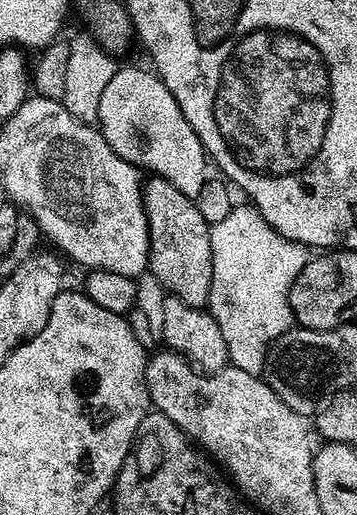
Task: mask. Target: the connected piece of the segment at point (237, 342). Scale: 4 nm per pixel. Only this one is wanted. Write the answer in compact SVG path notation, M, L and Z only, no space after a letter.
M252 204L234 205L231 212L222 222L210 225L211 260L213 275L211 276L211 292L209 293L209 315L219 324L219 332L223 332L223 341L227 343L227 352L232 366L243 372L260 375L265 368L265 357L269 347L288 330L294 329L293 313L289 303L289 293L295 280L309 262L310 251L295 240L287 240L262 216Z

